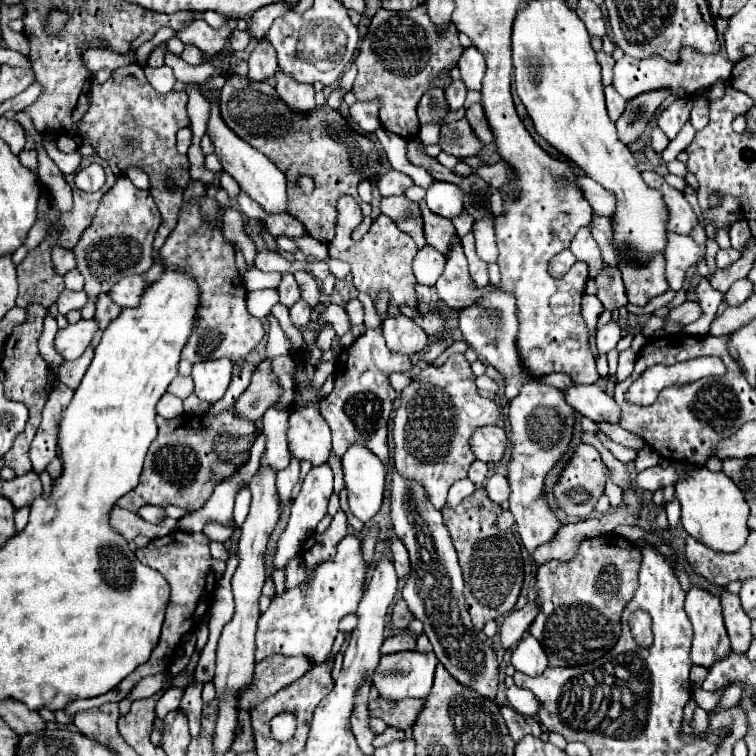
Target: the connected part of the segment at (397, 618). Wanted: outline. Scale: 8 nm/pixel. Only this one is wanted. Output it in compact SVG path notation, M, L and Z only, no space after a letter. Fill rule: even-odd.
M399 599L397 603L395 603L395 607L393 607L393 625L395 627L399 627L399 629L405 629L407 627L407 623L413 619L413 615L409 613L409 609L407 609L407 605L405 605L405 601L403 599Z

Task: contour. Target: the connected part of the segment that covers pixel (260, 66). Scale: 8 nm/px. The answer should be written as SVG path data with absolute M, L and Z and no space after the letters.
M263 37L257 41L251 57L249 57L249 79L261 81L267 75L273 75L277 69L277 53L273 45Z

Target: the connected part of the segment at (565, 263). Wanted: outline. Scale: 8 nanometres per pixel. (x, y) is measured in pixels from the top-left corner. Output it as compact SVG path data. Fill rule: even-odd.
M561 251L561 253L555 255L553 261L549 263L549 273L551 273L553 277L563 277L573 263L575 263L573 253L571 253L571 251Z

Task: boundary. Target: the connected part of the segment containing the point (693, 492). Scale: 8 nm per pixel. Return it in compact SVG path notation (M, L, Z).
M707 467L689 469L685 477L675 483L675 497L681 503L681 523L689 535L721 553L735 553L745 545L749 505L741 489L723 471L715 473Z

